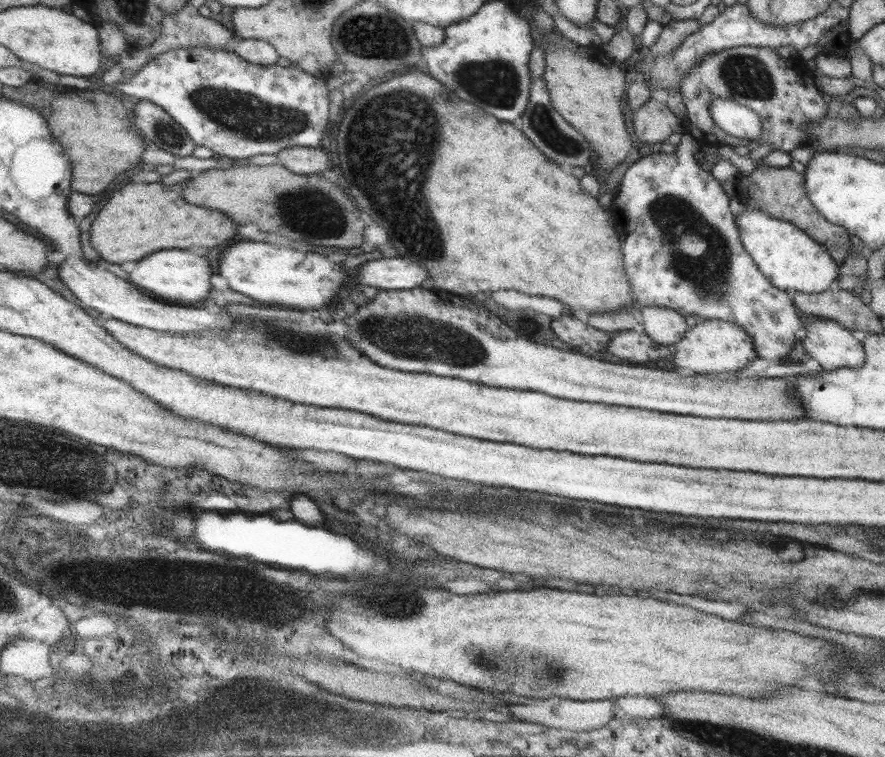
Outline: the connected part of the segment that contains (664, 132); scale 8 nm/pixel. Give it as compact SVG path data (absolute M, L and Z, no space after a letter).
M650 99L632 114L631 124L633 136L640 144L663 143L670 134L684 131L678 116L673 115L667 106Z

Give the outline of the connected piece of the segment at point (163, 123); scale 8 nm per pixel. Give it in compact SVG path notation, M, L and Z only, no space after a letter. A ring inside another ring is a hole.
M139 100L131 110L135 114L135 124L158 149L182 157L193 152L194 142L191 142L185 129L165 110L147 100Z

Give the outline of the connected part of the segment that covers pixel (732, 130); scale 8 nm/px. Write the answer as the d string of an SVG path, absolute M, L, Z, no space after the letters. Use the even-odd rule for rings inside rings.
M714 99L708 104L708 112L717 128L729 136L757 140L763 132L759 116L735 101Z

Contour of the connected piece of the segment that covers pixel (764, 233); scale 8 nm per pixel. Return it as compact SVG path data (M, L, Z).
M748 206L734 216L741 244L755 266L773 286L788 293L818 293L833 287L840 276L841 266L834 263L829 253L806 232L786 220L779 220L765 211L753 211Z

